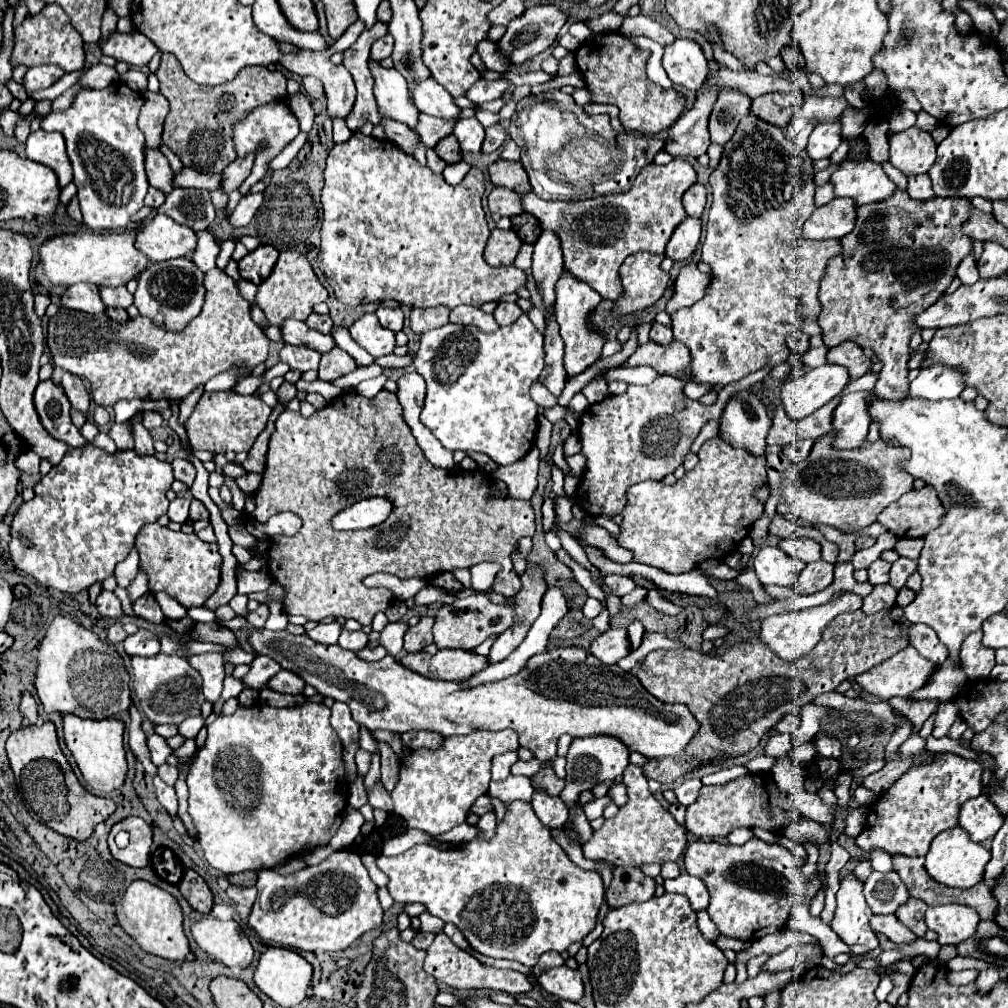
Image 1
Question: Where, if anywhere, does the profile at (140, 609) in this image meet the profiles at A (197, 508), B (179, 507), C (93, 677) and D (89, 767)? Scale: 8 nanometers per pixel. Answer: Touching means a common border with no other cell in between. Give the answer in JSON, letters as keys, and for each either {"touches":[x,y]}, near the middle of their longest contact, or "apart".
{"A":"apart","B":"apart","C":"apart","D":"apart"}

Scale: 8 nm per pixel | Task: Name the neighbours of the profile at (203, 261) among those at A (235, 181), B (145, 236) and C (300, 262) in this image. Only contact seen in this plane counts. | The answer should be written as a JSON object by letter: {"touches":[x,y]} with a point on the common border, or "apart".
{"A":"apart","B":{"touches":[196,244]},"C":"apart"}

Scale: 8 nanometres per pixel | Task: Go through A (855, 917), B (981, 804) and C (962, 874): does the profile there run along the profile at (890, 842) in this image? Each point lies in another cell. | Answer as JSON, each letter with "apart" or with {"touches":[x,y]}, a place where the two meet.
{"A":"apart","B":{"touches":[964,803]},"C":{"touches":[936,836]}}

